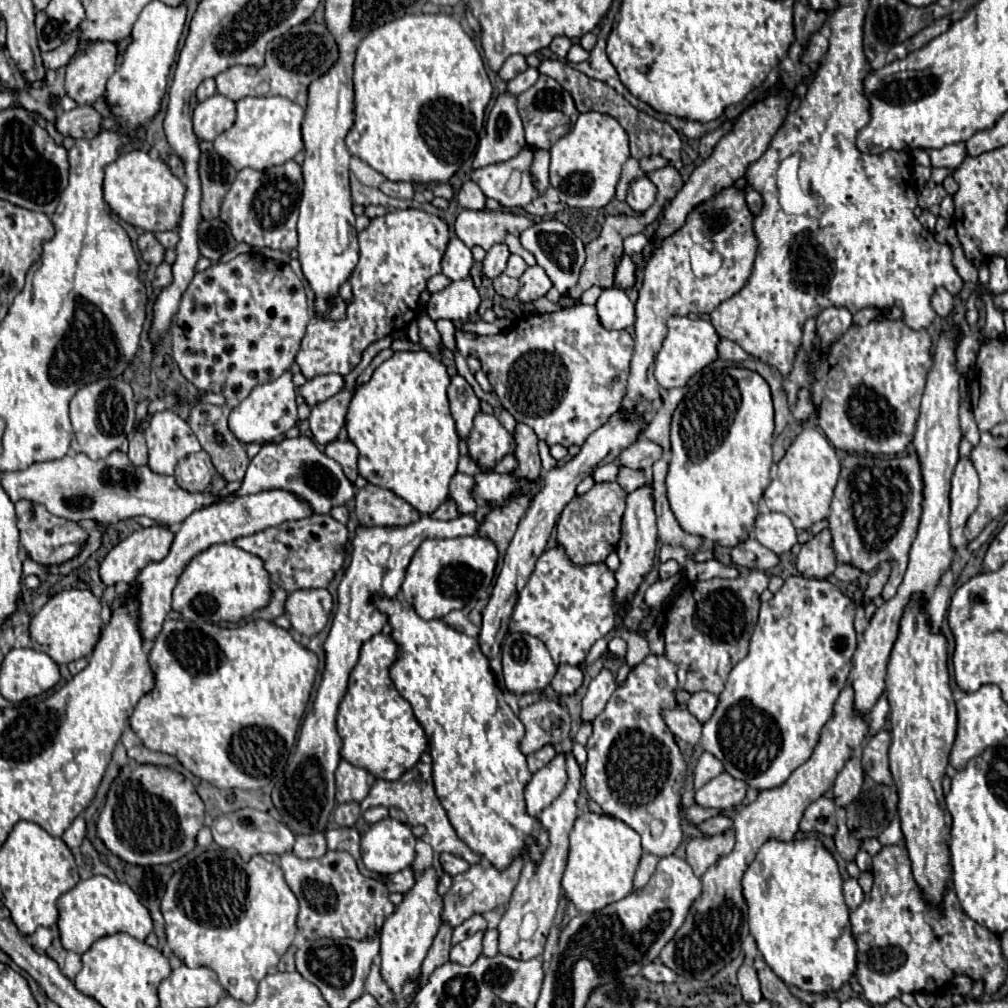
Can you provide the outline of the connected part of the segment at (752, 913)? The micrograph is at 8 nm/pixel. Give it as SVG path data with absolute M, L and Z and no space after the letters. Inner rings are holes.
M816 838L778 842L768 840L742 878L744 898L748 902L748 924L764 962L788 986L804 992L834 992L856 976L856 950L840 950L838 940L848 926L848 906L842 894L842 878L832 854Z

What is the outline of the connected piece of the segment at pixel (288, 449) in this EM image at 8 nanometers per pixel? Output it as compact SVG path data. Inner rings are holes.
M286 438L282 444L268 444L264 446L250 462L248 472L242 480L242 488L230 496L228 500L240 496L240 494L256 494L262 490L272 490L272 488L282 488L290 490L296 496L308 500L312 510L316 514L328 514L332 506L342 506L354 496L354 484L344 476L340 464L332 458L328 458L324 452L316 448L316 444L306 438Z

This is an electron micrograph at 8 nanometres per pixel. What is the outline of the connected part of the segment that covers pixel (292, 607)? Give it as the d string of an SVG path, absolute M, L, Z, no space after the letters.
M300 590L288 596L286 616L292 628L304 636L316 636L330 620L332 596L328 590Z

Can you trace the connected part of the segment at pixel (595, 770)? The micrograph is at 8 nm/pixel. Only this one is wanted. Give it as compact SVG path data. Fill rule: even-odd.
M646 656L642 664L638 664L624 686L618 686L612 698L608 700L602 714L594 720L594 734L588 738L588 762L584 768L584 784L590 798L602 808L606 816L618 818L636 830L642 836L642 850L646 854L664 858L674 854L682 840L680 826L680 794L684 786L686 764L674 742L672 732L664 724L660 712L662 708L678 706L674 700L674 690L678 688L676 680L676 664L672 664L666 656Z

